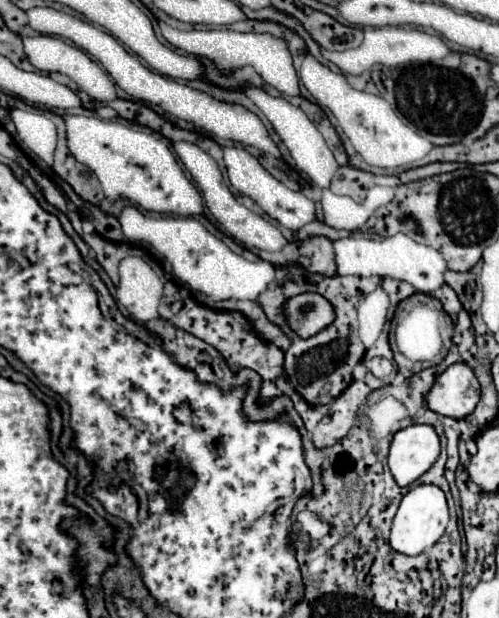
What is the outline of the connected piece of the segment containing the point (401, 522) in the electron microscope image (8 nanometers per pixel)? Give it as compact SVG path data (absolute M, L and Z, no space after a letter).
M418 485L408 491L408 495L402 499L398 507L398 513L392 521L390 547L404 555L420 555L434 543L438 543L438 539L444 535L446 525L448 525L448 505L442 489L436 485Z

